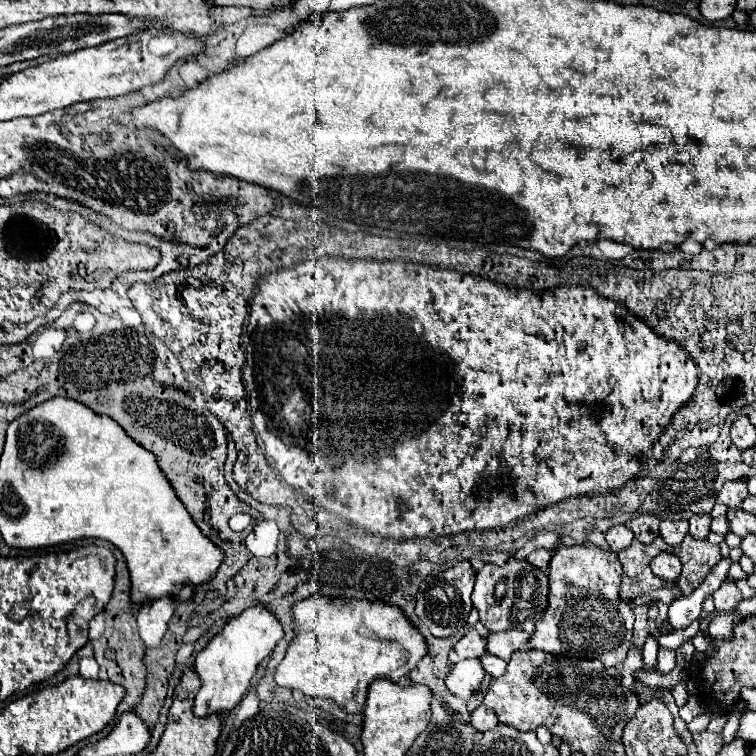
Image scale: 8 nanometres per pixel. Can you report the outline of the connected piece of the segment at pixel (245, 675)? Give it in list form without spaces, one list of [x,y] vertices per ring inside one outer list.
[[[253,606],[237,618],[229,620],[225,628],[215,634],[195,658],[195,670],[201,678],[201,690],[195,696],[193,714],[197,718],[207,718],[211,714],[221,716],[233,710],[243,700],[259,662],[271,654],[281,638],[283,628],[279,620],[263,606]]]

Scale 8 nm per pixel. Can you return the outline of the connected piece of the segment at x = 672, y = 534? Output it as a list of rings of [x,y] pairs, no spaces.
[[[663,520],[661,528],[659,528],[659,536],[673,548],[677,548],[681,544],[681,540],[687,534],[687,520],[679,520],[679,522],[671,522],[671,520]]]

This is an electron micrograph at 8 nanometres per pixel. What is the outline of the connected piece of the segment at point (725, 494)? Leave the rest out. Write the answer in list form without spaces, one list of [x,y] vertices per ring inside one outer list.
[[[733,480],[733,482],[725,482],[721,492],[717,494],[717,504],[725,504],[727,508],[737,508],[741,506],[741,502],[747,498],[747,482],[741,480]]]

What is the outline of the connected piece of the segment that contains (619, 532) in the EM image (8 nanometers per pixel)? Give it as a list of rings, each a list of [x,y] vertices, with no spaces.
[[[613,526],[605,534],[605,540],[613,552],[621,552],[633,542],[633,532],[629,532],[627,526]]]

